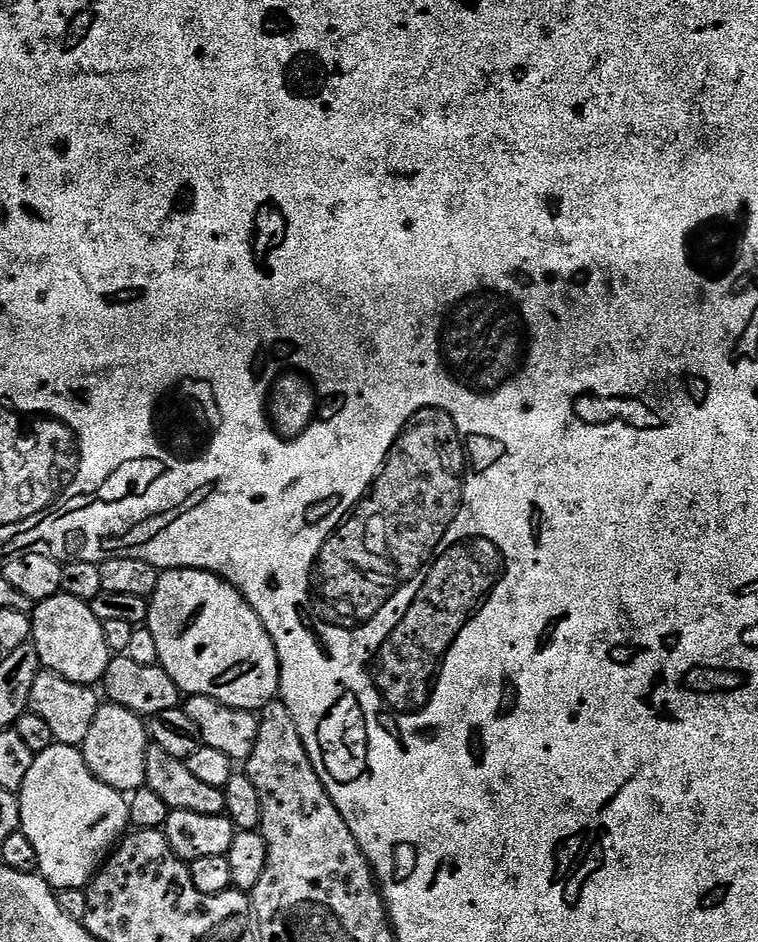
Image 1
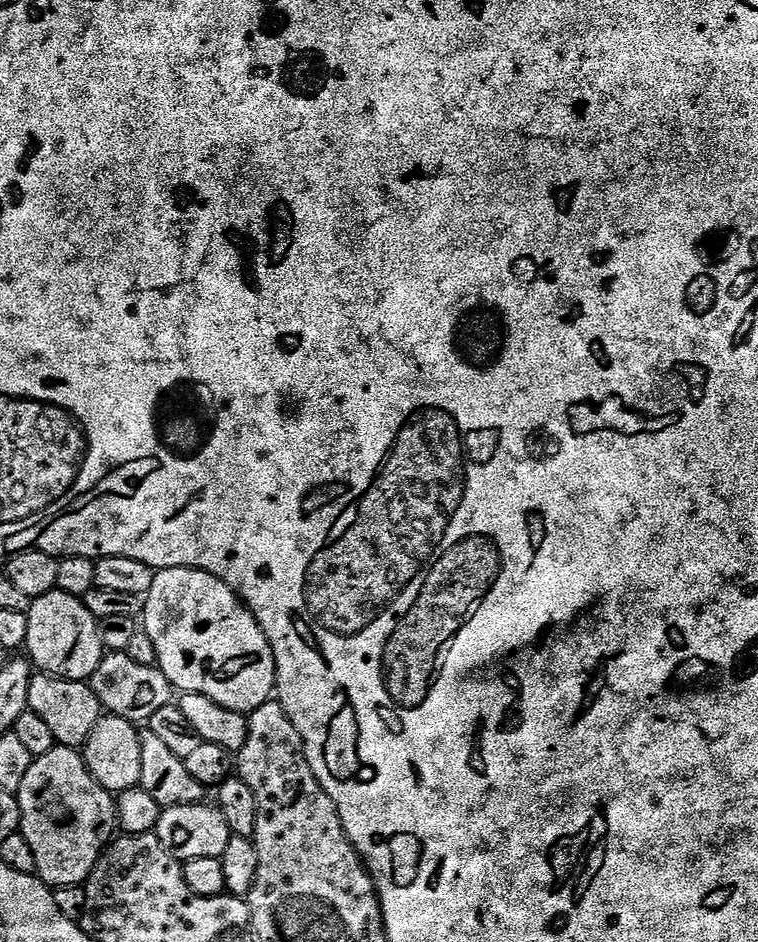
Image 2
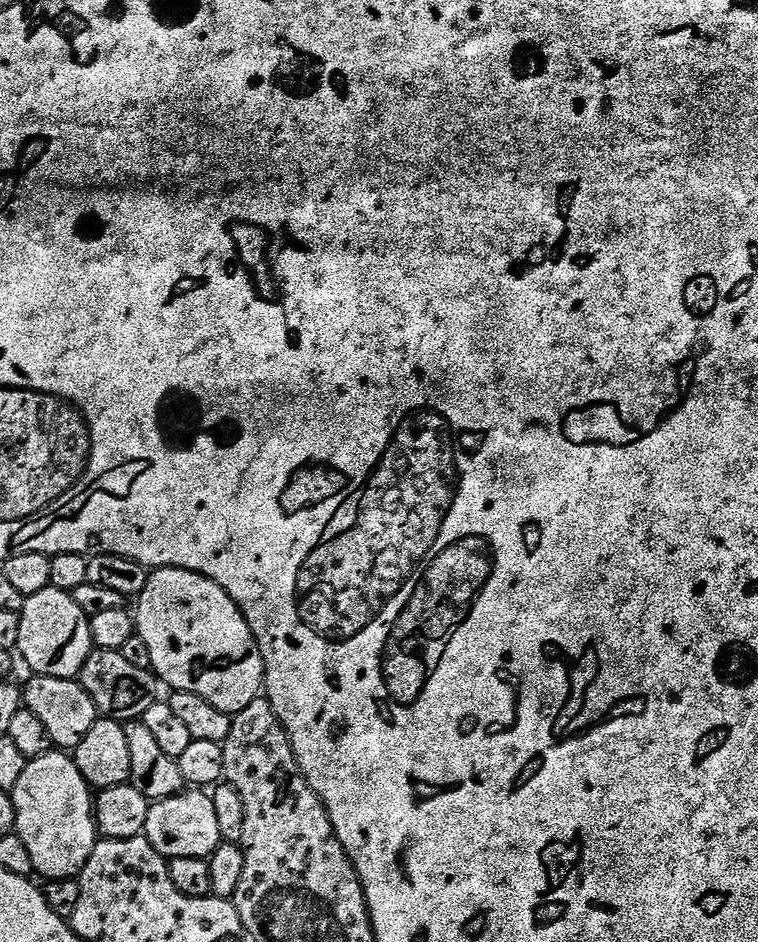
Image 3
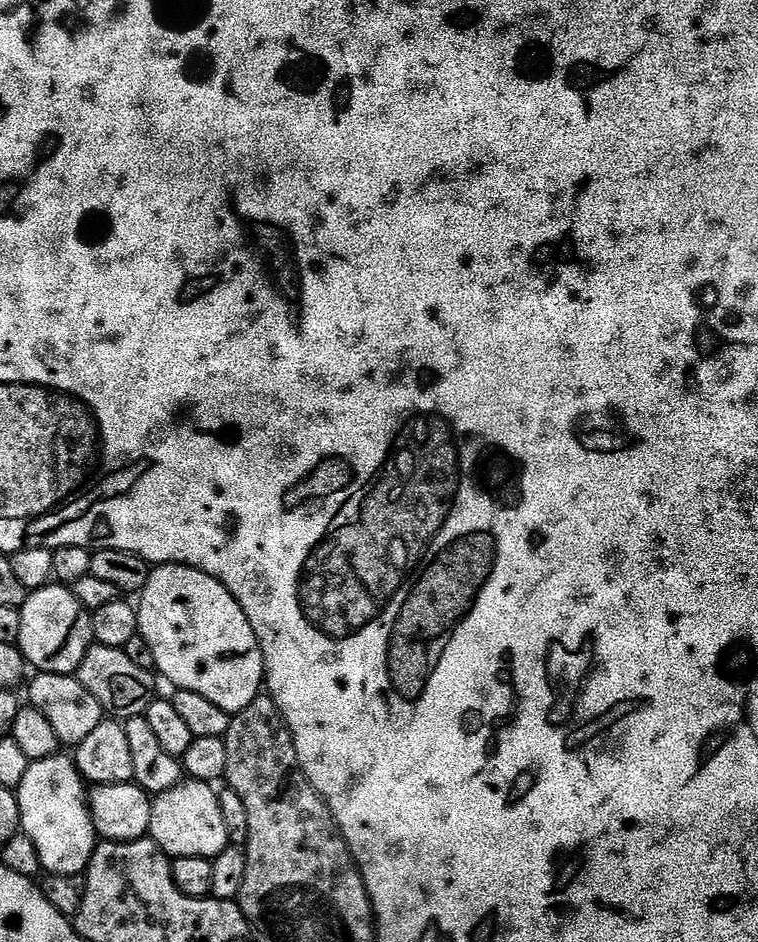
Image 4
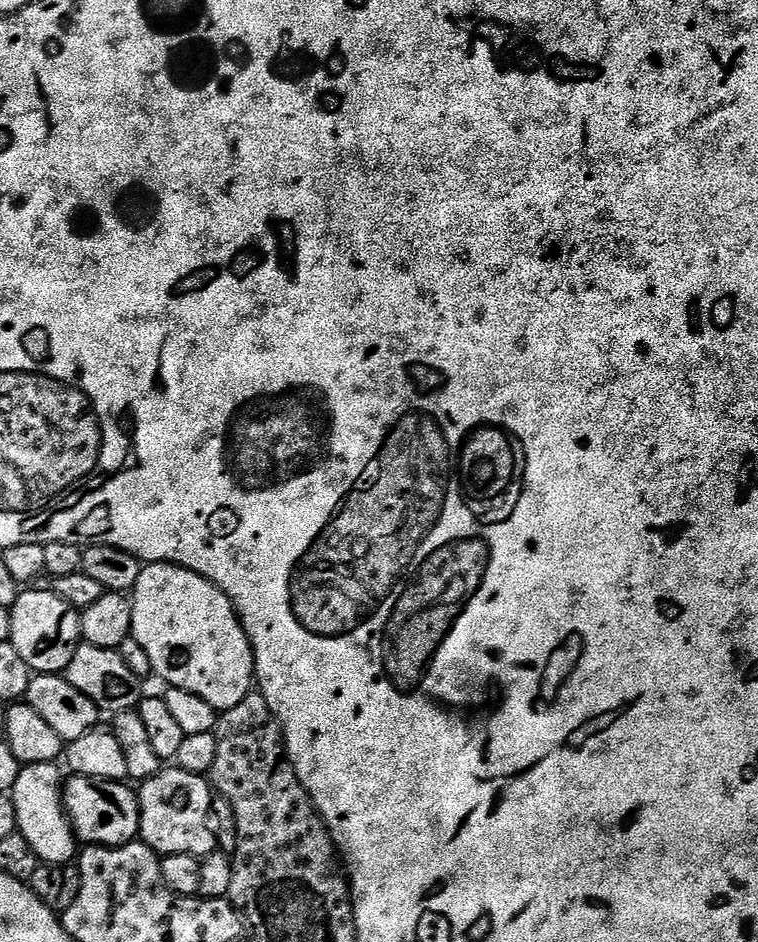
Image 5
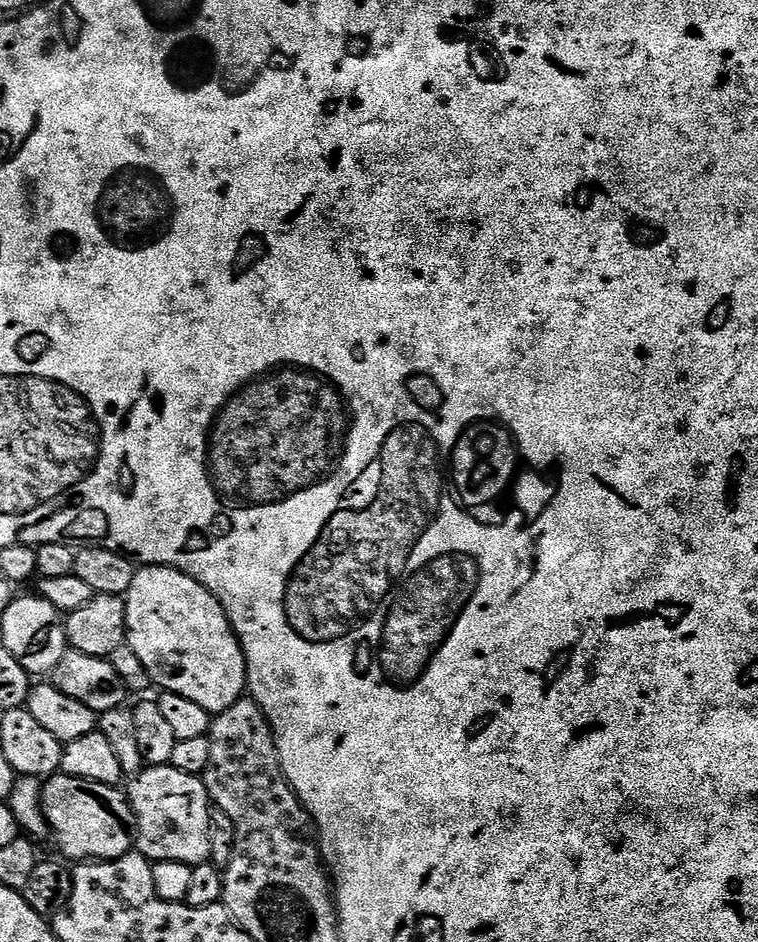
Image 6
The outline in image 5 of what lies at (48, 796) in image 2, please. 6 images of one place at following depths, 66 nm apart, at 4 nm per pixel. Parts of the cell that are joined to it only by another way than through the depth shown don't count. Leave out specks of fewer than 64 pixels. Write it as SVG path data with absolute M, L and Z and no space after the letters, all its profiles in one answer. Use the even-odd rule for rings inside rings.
M56 762L23 765L18 774L18 782L14 782L10 793L16 811L16 827L22 838L30 842L30 850L34 850L34 854L44 866L68 866L78 856L76 834L68 820L68 811L64 809L66 776L62 768L60 773L59 767L61 768L61 765Z

